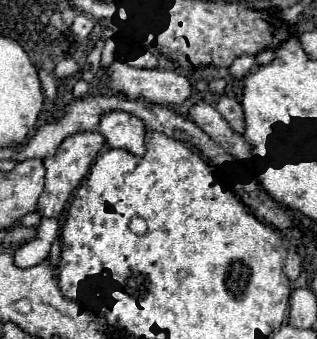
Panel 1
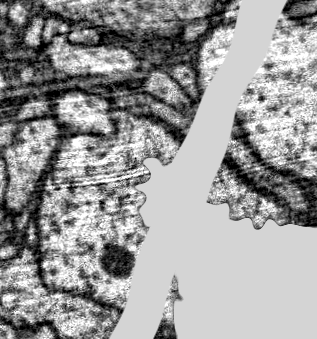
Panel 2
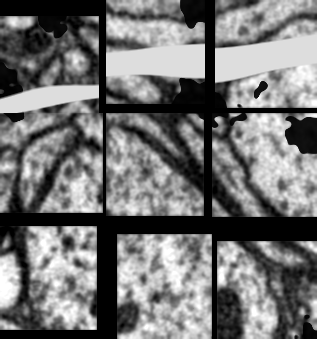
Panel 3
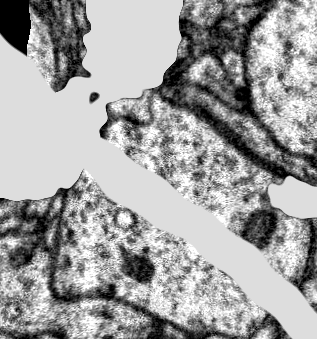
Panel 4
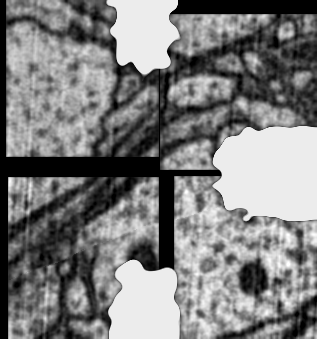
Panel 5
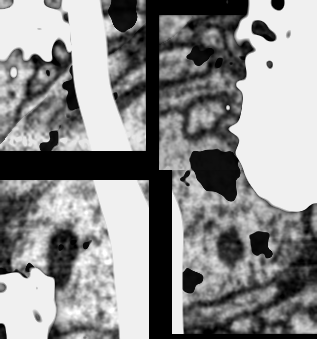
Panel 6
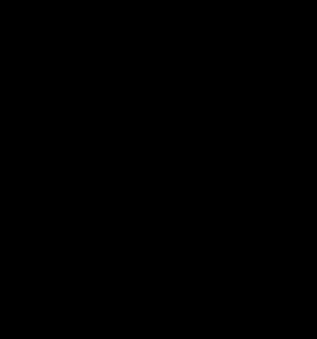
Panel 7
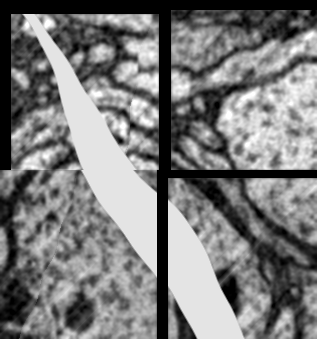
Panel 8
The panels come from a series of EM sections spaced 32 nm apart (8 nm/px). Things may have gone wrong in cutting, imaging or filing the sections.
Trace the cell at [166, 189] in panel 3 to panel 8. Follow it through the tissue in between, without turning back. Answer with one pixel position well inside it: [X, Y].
[96, 273]

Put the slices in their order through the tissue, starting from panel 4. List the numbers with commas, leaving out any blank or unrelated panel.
4, 2, 1, 5, 6, 8, 3

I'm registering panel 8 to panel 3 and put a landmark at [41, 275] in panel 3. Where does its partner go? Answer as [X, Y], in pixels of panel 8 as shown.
[26, 248]

